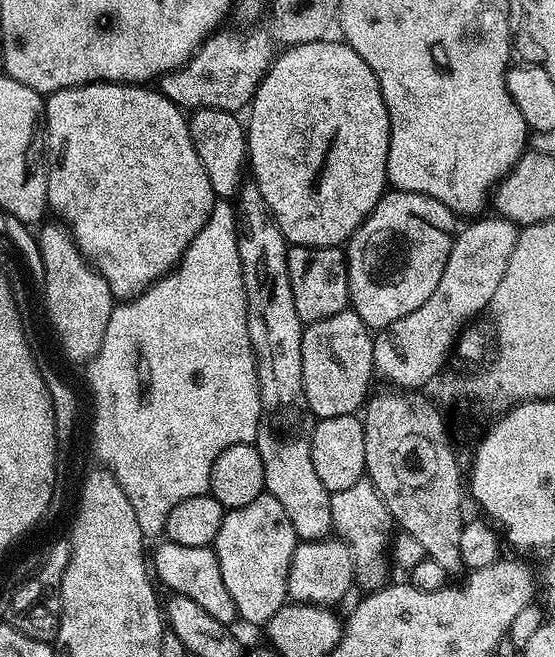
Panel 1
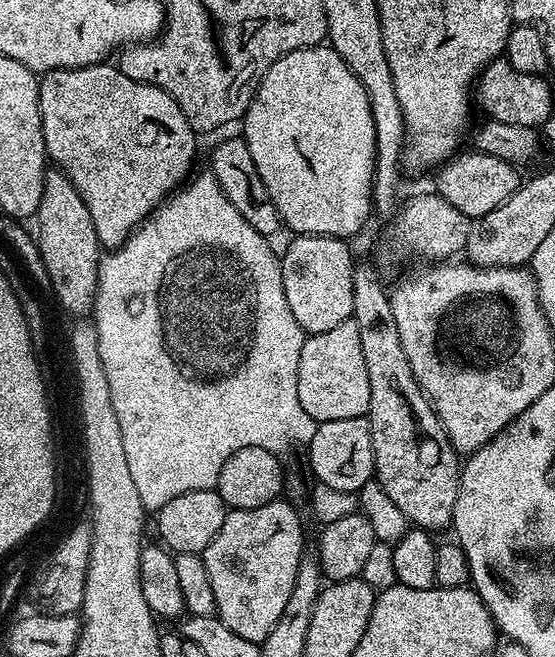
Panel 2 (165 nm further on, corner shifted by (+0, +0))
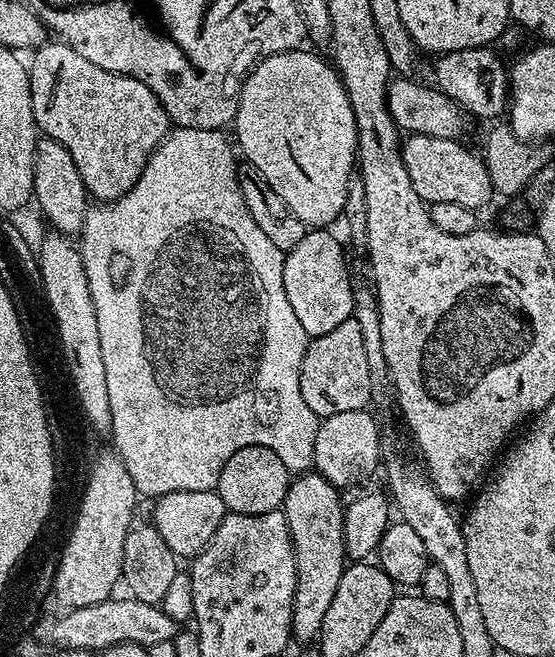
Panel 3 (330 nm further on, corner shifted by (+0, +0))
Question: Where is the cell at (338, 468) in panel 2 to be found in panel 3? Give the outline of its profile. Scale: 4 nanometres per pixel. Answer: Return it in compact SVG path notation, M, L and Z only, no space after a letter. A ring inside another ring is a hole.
M346 410L346 414L334 414L320 420L312 462L315 471L335 488L344 490L347 484L358 483L381 459L380 428L370 413L368 410Z

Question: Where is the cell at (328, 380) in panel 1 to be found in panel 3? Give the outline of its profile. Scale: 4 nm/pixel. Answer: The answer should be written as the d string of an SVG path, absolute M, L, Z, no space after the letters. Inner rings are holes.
M355 318L342 322L342 326L334 326L330 334L309 339L308 349L302 358L300 385L306 406L310 406L310 410L314 410L318 418L346 414L346 410L364 410L369 407L372 399L370 366L366 362L366 342L362 342L362 326Z

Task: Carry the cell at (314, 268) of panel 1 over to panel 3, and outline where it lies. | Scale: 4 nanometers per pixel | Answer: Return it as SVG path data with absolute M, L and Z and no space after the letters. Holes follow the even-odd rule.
M328 230L305 231L302 242L294 246L284 257L282 282L286 286L286 299L298 318L298 326L306 330L310 338L330 334L334 326L354 316L354 283L348 273L348 260L344 257L345 245Z

